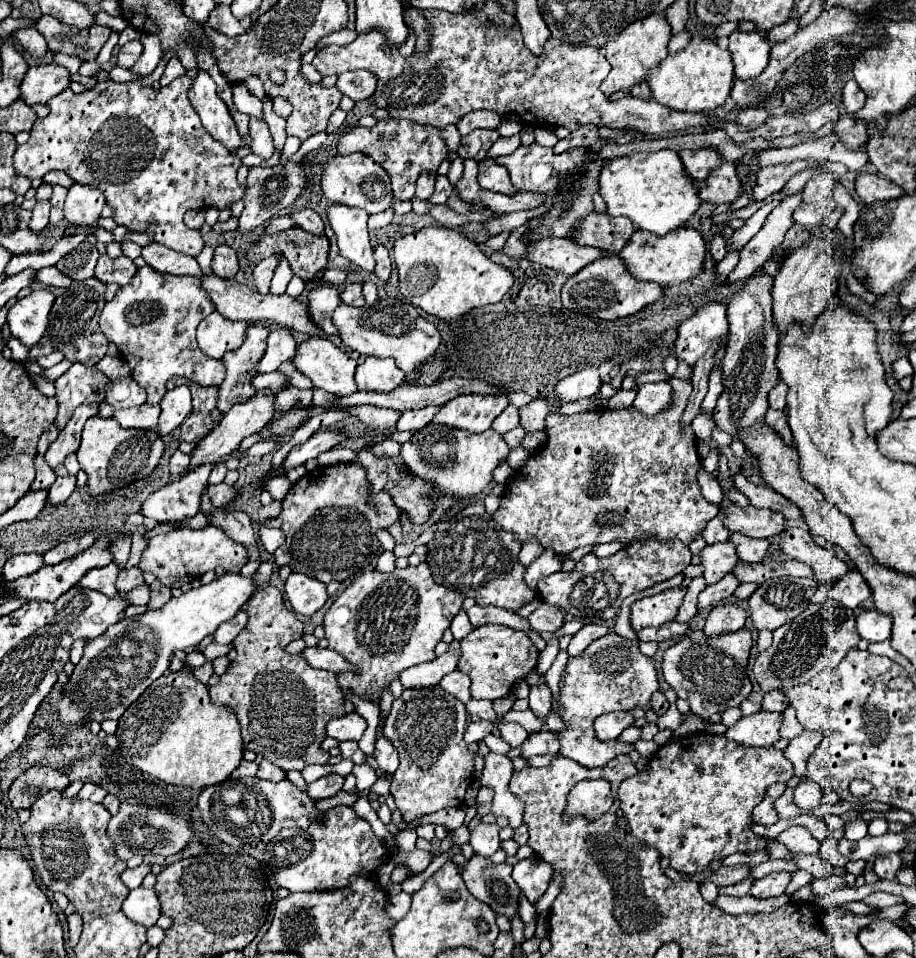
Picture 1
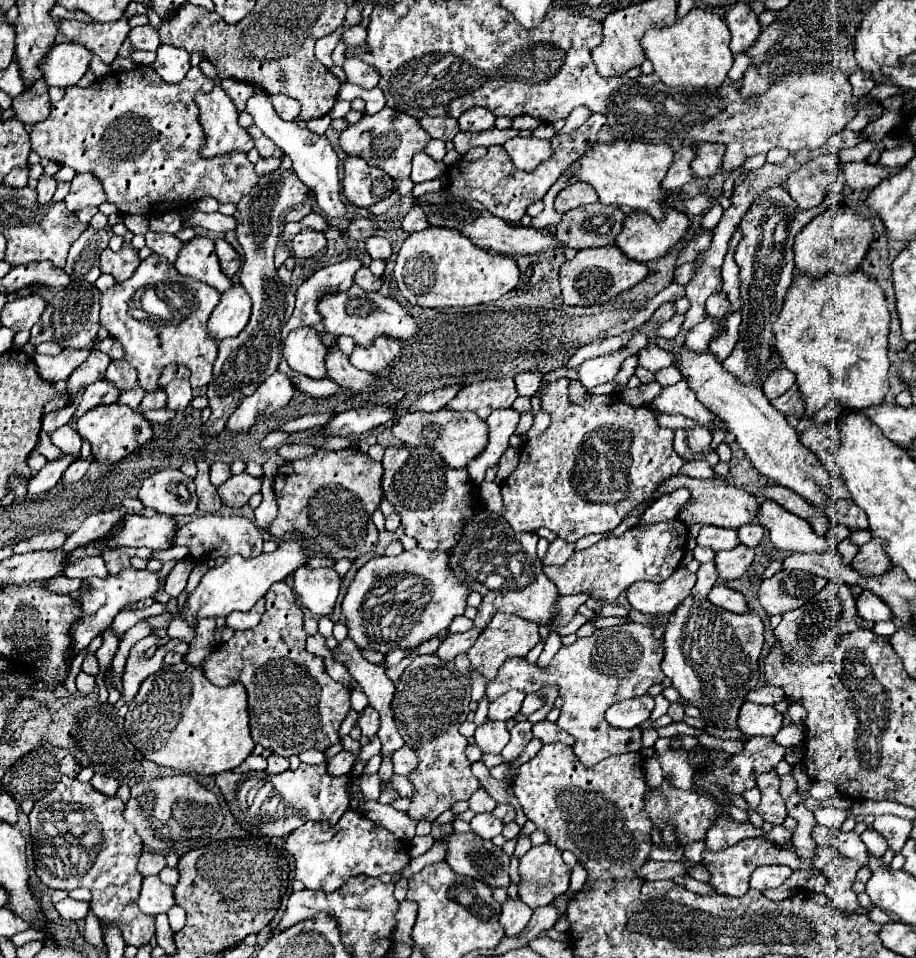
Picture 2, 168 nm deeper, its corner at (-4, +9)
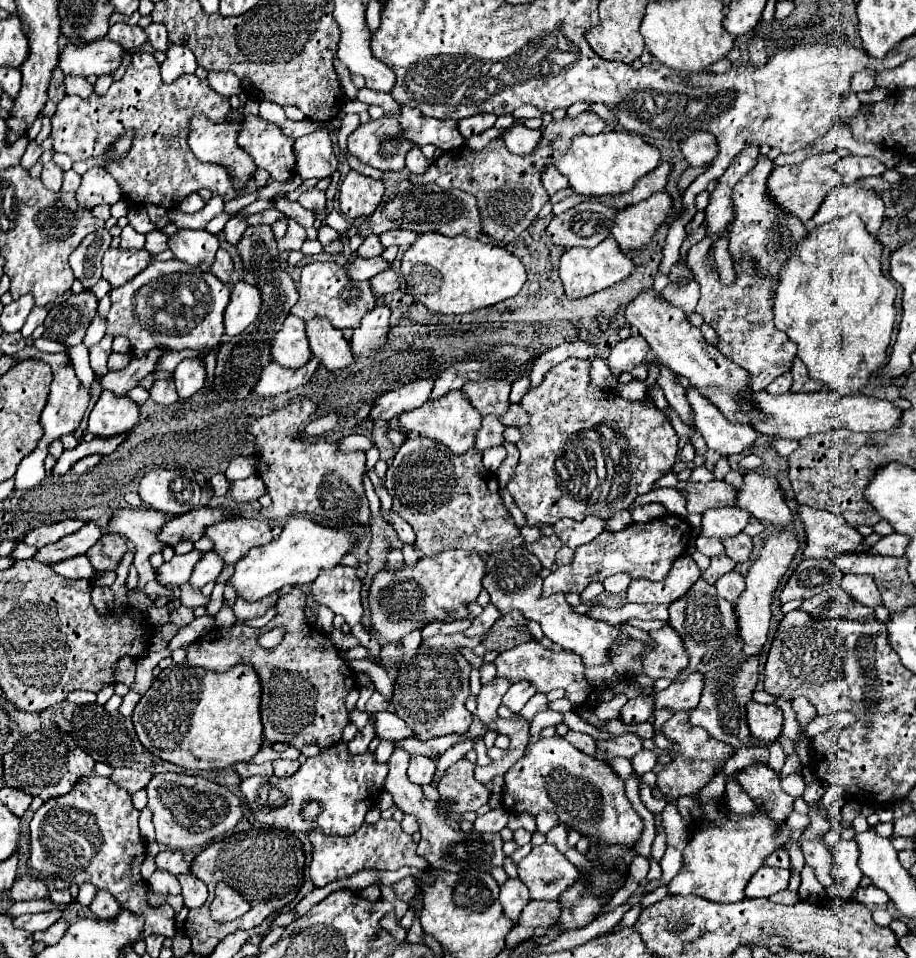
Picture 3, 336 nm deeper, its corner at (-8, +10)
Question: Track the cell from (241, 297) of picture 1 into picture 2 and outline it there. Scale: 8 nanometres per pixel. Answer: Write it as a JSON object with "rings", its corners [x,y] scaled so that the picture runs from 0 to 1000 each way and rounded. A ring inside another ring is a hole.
{"rings":[[[215,244],[211,251],[202,253],[189,278],[193,280],[195,286],[222,292],[224,296],[237,301],[239,305],[248,305],[254,299],[254,294],[239,280],[233,251],[228,246]]]}

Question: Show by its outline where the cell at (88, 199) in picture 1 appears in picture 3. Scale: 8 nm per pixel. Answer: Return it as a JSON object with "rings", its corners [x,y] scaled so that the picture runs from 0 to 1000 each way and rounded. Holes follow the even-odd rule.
{"rings":[[[99,174],[88,185],[88,195],[84,197],[82,206],[84,206],[84,212],[88,212],[88,216],[102,218],[104,214],[110,214],[110,212],[123,214],[134,204],[128,189],[112,174]]]}

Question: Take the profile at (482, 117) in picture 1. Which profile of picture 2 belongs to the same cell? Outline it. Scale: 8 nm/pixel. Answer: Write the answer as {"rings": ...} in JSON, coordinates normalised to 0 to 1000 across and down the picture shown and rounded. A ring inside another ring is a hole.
{"rings":[[[514,113],[501,123],[503,138],[527,138],[540,132],[540,121],[529,113]]]}

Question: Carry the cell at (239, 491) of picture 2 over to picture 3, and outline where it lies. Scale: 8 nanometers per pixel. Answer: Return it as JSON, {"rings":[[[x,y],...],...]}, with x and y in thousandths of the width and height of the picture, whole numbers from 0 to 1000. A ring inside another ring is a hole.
{"rings":[[[283,496],[270,498],[270,500],[265,500],[265,502],[254,502],[254,504],[252,504],[252,510],[250,510],[252,521],[259,523],[259,525],[278,523],[278,521],[283,521],[287,515],[289,515],[289,504],[285,504],[285,498],[283,498]]]}

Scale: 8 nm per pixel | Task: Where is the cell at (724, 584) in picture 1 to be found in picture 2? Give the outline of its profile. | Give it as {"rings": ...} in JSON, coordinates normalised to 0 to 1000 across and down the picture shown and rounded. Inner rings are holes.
{"rings":[[[807,568],[805,572],[800,572],[796,576],[783,576],[781,589],[783,589],[785,603],[802,605],[802,603],[811,601],[811,597],[820,589],[820,585],[822,585],[822,572],[811,570],[811,568]]]}

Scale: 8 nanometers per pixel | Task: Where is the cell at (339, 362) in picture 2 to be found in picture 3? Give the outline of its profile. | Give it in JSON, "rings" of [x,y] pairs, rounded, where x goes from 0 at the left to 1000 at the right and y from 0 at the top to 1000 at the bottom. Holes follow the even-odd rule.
{"rings":[[[357,333],[335,335],[335,354],[340,356],[342,373],[350,377],[359,387],[377,385],[385,381],[385,368],[379,354],[370,343],[364,343]]]}

